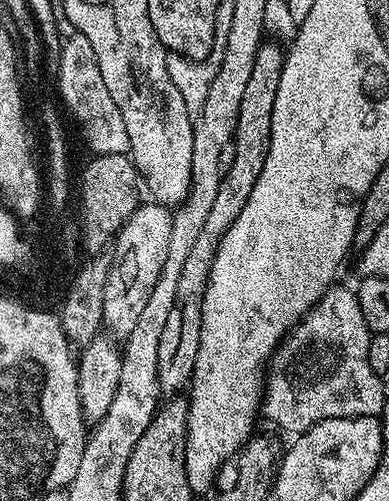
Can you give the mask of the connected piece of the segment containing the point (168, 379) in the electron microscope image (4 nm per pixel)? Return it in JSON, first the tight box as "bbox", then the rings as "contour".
{"bbox":[157,41,285,397],"contour":[[[263,41],[257,49],[253,74],[249,76],[245,94],[241,97],[241,109],[237,113],[233,165],[221,177],[221,185],[217,185],[217,197],[213,200],[213,209],[209,209],[205,229],[201,229],[197,241],[193,241],[193,249],[189,249],[189,257],[185,257],[185,265],[177,284],[177,297],[173,300],[173,309],[161,332],[161,342],[157,349],[157,377],[159,390],[167,397],[190,384],[191,374],[197,365],[197,349],[201,349],[203,294],[207,288],[207,278],[213,269],[213,257],[217,257],[217,245],[221,245],[221,237],[229,225],[233,225],[241,209],[245,209],[245,201],[249,201],[249,193],[253,193],[253,185],[257,185],[257,177],[261,177],[261,169],[265,169],[265,157],[269,157],[271,152],[273,109],[281,85],[285,58],[284,48],[282,51],[278,42],[271,42],[273,43]]]}

